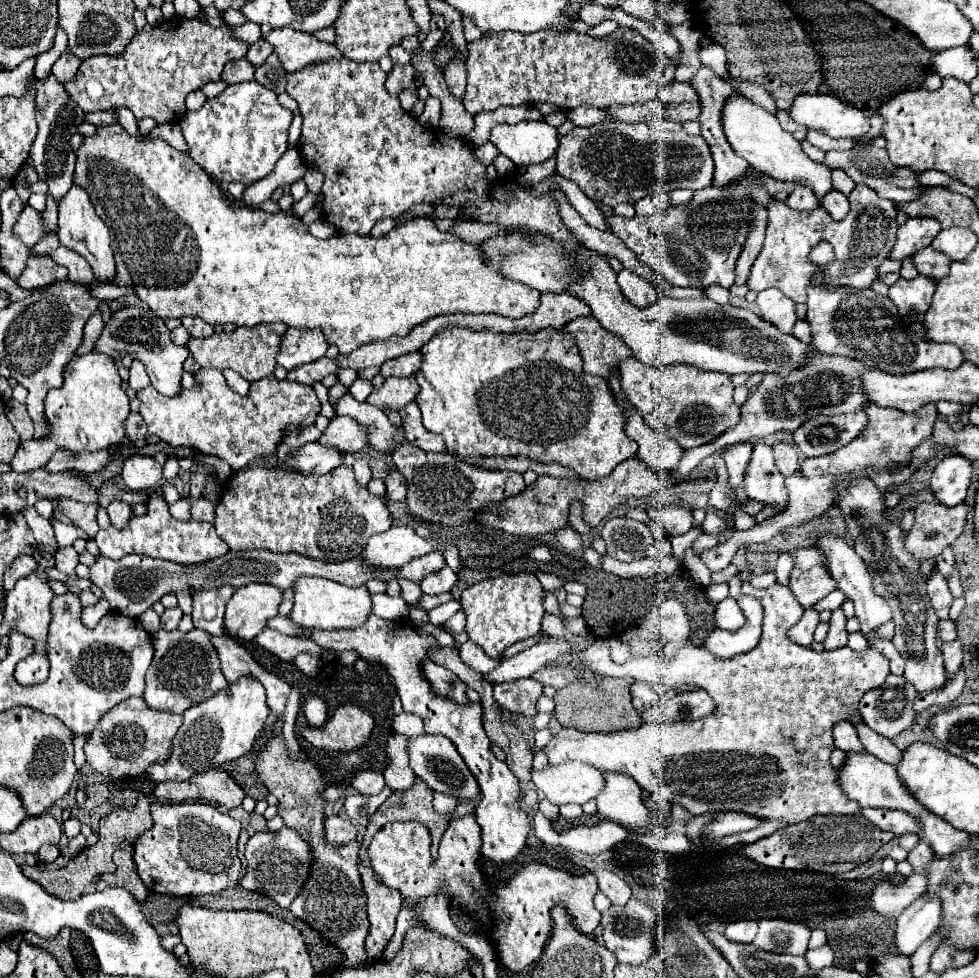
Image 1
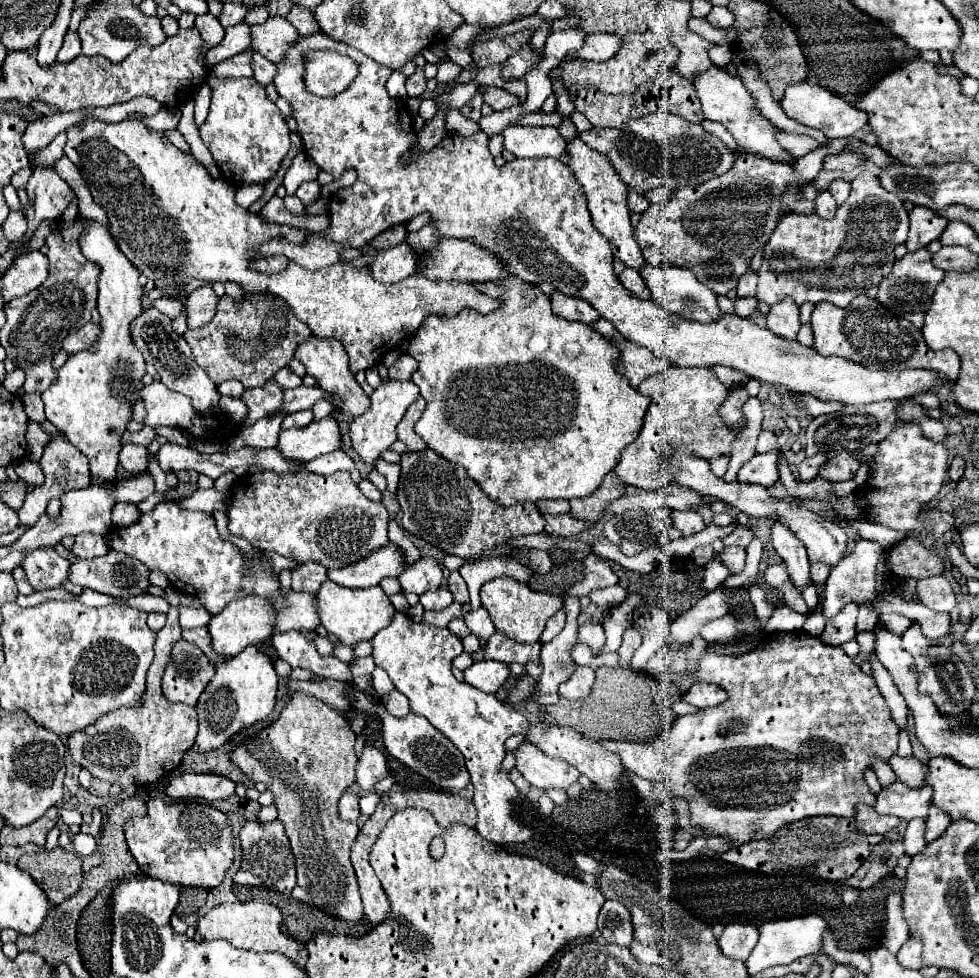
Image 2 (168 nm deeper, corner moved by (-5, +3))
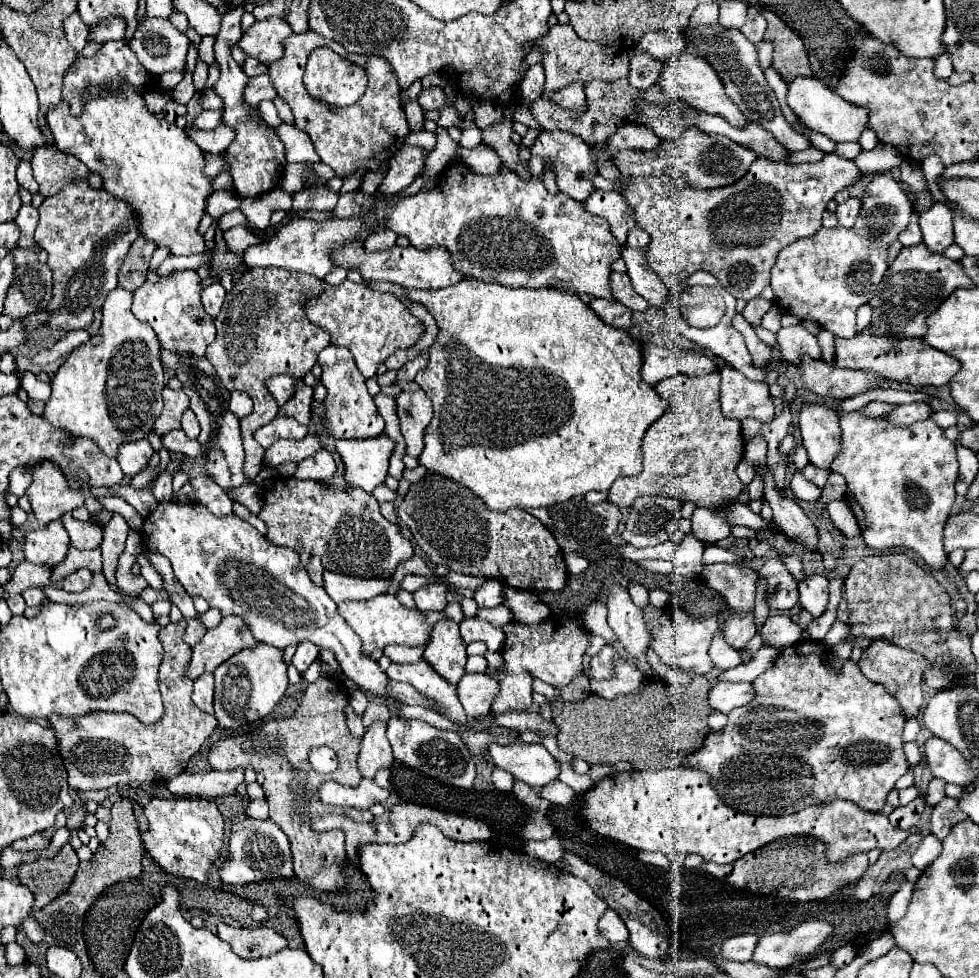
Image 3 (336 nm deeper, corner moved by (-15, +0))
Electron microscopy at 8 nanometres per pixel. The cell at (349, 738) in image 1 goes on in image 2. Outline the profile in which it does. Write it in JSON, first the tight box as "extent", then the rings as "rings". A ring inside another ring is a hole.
{"extent":[229,693,363,921],"rings":[[[295,693],[287,707],[281,711],[279,719],[269,727],[261,729],[257,735],[247,737],[241,745],[237,745],[229,757],[231,761],[253,781],[263,781],[265,787],[275,797],[277,819],[285,825],[285,835],[289,837],[295,867],[297,867],[297,885],[291,891],[291,897],[317,909],[323,909],[329,915],[337,915],[347,921],[361,921],[363,919],[363,903],[359,897],[357,877],[353,873],[349,861],[349,843],[355,841],[359,827],[353,821],[343,821],[339,817],[339,797],[355,783],[353,767],[357,763],[355,755],[355,733],[349,727],[349,721],[331,711],[321,699],[305,693]]]}

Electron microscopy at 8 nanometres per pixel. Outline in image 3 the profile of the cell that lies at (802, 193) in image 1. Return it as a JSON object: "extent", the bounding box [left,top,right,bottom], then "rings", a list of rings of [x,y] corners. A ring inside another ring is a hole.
{"extent":[835,198,861,228],"rings":[[[849,198],[847,202],[839,204],[837,210],[835,210],[835,216],[839,220],[839,226],[843,228],[851,228],[857,214],[859,214],[859,208],[861,208],[861,200],[859,198]]]}

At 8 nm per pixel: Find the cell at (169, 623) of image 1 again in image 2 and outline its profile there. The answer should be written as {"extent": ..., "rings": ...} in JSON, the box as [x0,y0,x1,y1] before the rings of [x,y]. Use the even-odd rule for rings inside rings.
{"extent":[67,607,197,787],"rings":[[[171,607],[165,627],[157,633],[155,659],[147,671],[145,701],[141,701],[137,709],[115,709],[113,713],[105,713],[105,717],[99,717],[87,729],[69,735],[67,751],[75,765],[87,769],[95,779],[119,787],[155,783],[181,765],[183,755],[191,749],[197,737],[197,713],[193,707],[167,701],[161,689],[161,677],[177,641],[181,641],[179,611],[177,607]]]}

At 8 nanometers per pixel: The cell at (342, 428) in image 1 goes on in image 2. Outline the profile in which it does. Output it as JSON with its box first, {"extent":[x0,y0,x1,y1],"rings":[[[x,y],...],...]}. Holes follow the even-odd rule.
{"extent":[275,417,341,461],"rings":[[[333,417],[311,421],[307,427],[301,429],[283,429],[275,445],[275,449],[285,459],[299,459],[299,461],[311,461],[319,455],[337,451],[339,447],[341,447],[341,433]]]}

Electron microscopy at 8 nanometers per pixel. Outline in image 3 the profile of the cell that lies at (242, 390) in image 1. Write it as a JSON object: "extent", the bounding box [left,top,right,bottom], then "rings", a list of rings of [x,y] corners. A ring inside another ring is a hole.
{"extent":[229,390,253,418],"rings":[[[233,390],[233,392],[231,392],[231,406],[229,406],[229,408],[233,410],[233,414],[235,414],[237,418],[245,418],[245,416],[251,414],[253,402],[251,402],[251,398],[249,398],[245,392]]]}

